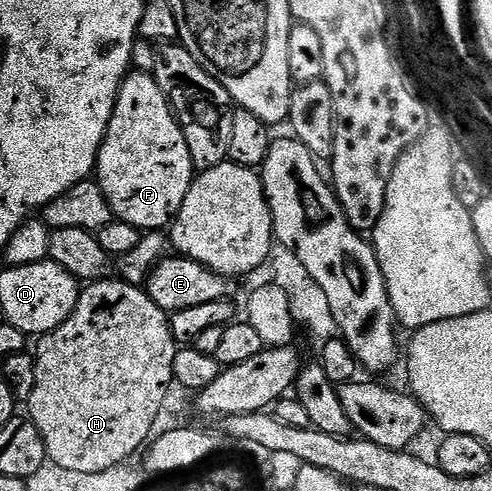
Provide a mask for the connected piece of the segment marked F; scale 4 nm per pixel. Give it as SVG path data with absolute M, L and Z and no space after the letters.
M129 72L124 78L124 82L120 84L118 91L118 99L114 107L114 115L110 119L110 127L104 136L104 142L100 144L100 153L96 157L96 167L94 170L95 180L100 182L102 191L106 195L106 199L112 208L112 216L117 221L125 221L130 223L134 228L141 231L164 231L175 221L178 211L182 207L182 203L186 199L186 191L190 191L194 170L192 160L190 159L190 147L186 143L186 139L182 135L182 127L176 122L176 115L172 112L172 105L168 102L168 96L162 91L162 87L158 87L156 78L150 73Z

